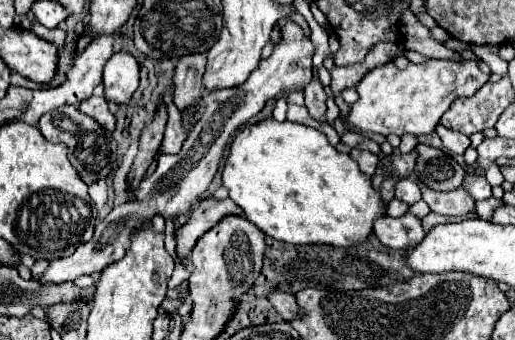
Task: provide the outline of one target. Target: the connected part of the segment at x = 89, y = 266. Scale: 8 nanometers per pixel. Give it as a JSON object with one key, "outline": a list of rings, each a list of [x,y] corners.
{"outline":[[[287,21],[281,31],[281,41],[273,49],[273,55],[269,59],[261,59],[261,67],[257,67],[253,75],[249,75],[247,83],[243,83],[243,87],[227,91],[203,93],[201,117],[187,135],[181,151],[177,155],[159,155],[157,169],[139,183],[135,199],[113,207],[113,211],[95,227],[91,243],[81,243],[71,257],[51,261],[49,267],[37,277],[37,281],[41,285],[59,285],[65,281],[75,281],[81,275],[101,273],[107,265],[119,261],[125,255],[127,243],[131,241],[129,233],[143,221],[151,221],[155,213],[163,215],[165,219],[175,219],[179,211],[187,211],[187,207],[191,207],[195,199],[201,199],[201,195],[213,181],[231,135],[235,135],[239,127],[249,123],[251,117],[255,117],[271,97],[277,97],[279,93],[301,91],[307,85],[307,79],[311,79],[313,73],[311,57],[311,39],[303,35],[297,23]]]}

